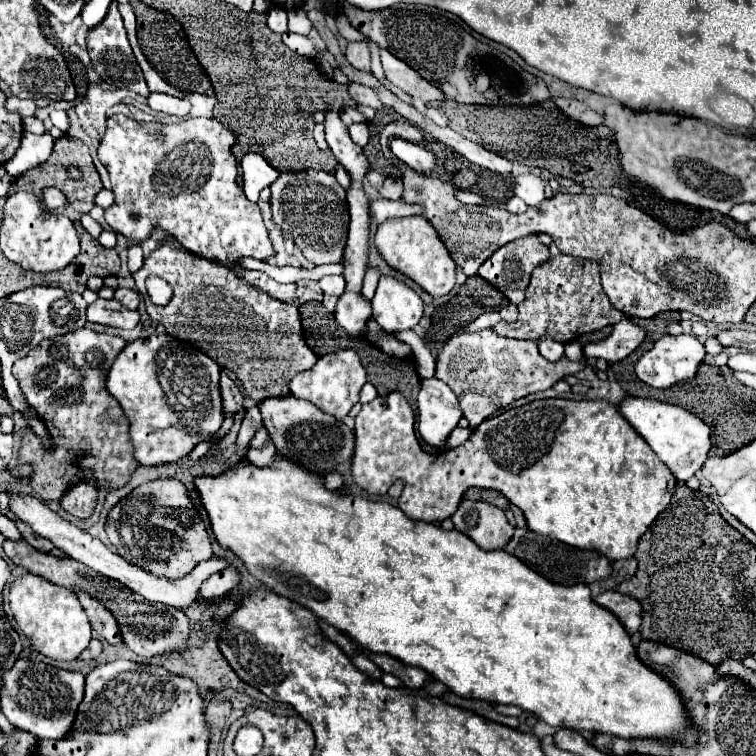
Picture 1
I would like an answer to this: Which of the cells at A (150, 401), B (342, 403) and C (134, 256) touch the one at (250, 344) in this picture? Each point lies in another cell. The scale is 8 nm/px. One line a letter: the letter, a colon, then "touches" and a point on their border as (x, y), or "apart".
A: touches (195, 348)
B: touches (300, 372)
C: touches (141, 268)

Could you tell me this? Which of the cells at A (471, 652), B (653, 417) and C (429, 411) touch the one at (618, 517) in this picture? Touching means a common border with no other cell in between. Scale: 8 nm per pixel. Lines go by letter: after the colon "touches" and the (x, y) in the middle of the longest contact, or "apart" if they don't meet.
A: touches (414, 518)
B: touches (647, 443)
C: touches (416, 413)

